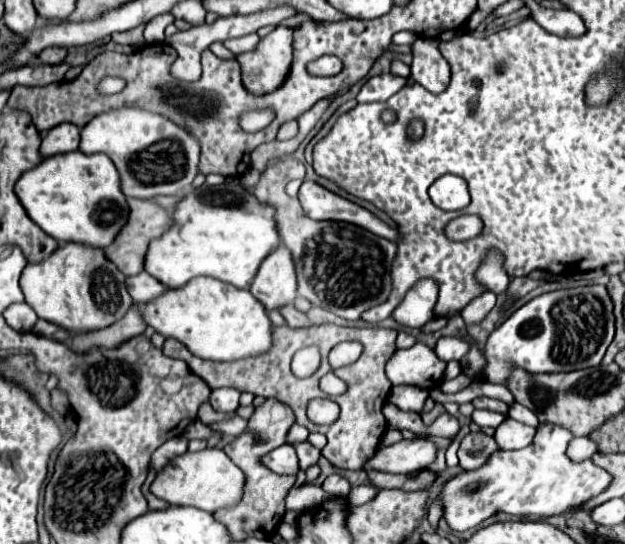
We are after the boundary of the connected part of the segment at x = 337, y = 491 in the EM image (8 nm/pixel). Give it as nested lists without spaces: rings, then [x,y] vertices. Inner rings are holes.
[[[339,474],[327,477],[322,488],[332,497],[347,497],[351,490],[350,484]]]

